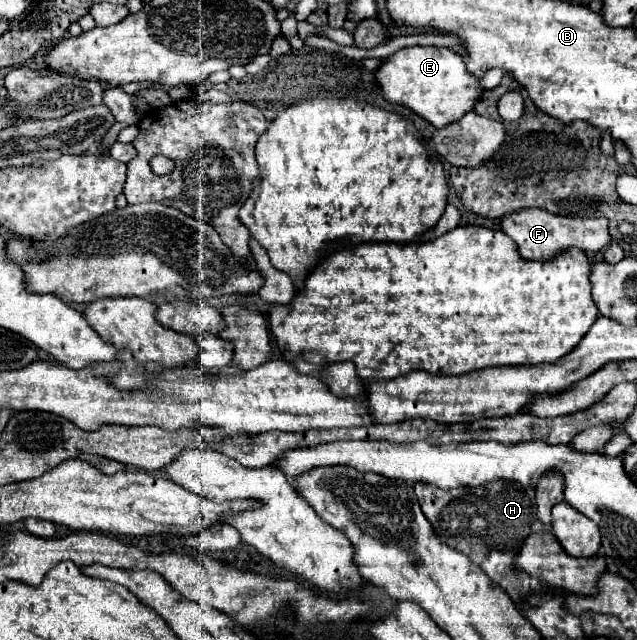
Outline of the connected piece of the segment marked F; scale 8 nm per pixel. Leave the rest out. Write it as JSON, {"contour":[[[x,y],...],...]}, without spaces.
{"contour":[[[522,209],[502,219],[502,231],[518,243],[518,251],[524,259],[554,259],[568,249],[580,249],[586,253],[604,251],[610,243],[608,219],[604,217],[560,217],[544,209]]]}

